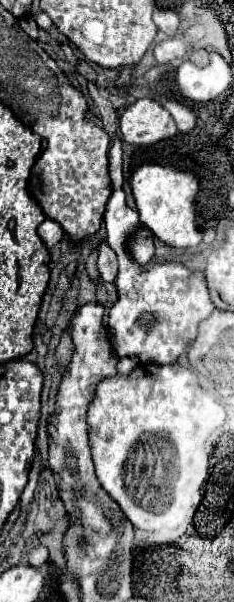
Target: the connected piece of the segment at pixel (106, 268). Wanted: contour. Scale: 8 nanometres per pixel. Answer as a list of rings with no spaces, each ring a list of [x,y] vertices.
[[[102,241],[98,245],[98,271],[100,271],[100,277],[104,281],[114,281],[116,273],[118,273],[116,251],[110,249],[110,245],[106,241]]]

